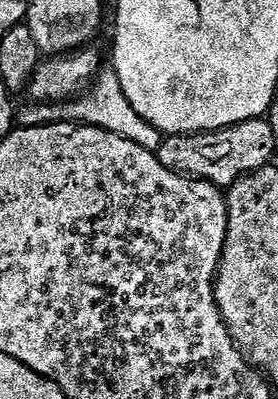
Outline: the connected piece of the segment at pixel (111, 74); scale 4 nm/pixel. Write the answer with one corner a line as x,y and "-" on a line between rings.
113,68
103,69
85,94
65,104
38,104
33,108
35,110
28,111
26,119
24,119
27,126
40,126
55,120
98,126
101,130
118,134
121,138
132,140
146,150
152,151
157,151
164,137
155,126
146,122
138,114
136,108
128,102
128,96
124,94
124,88
118,79
117,72

